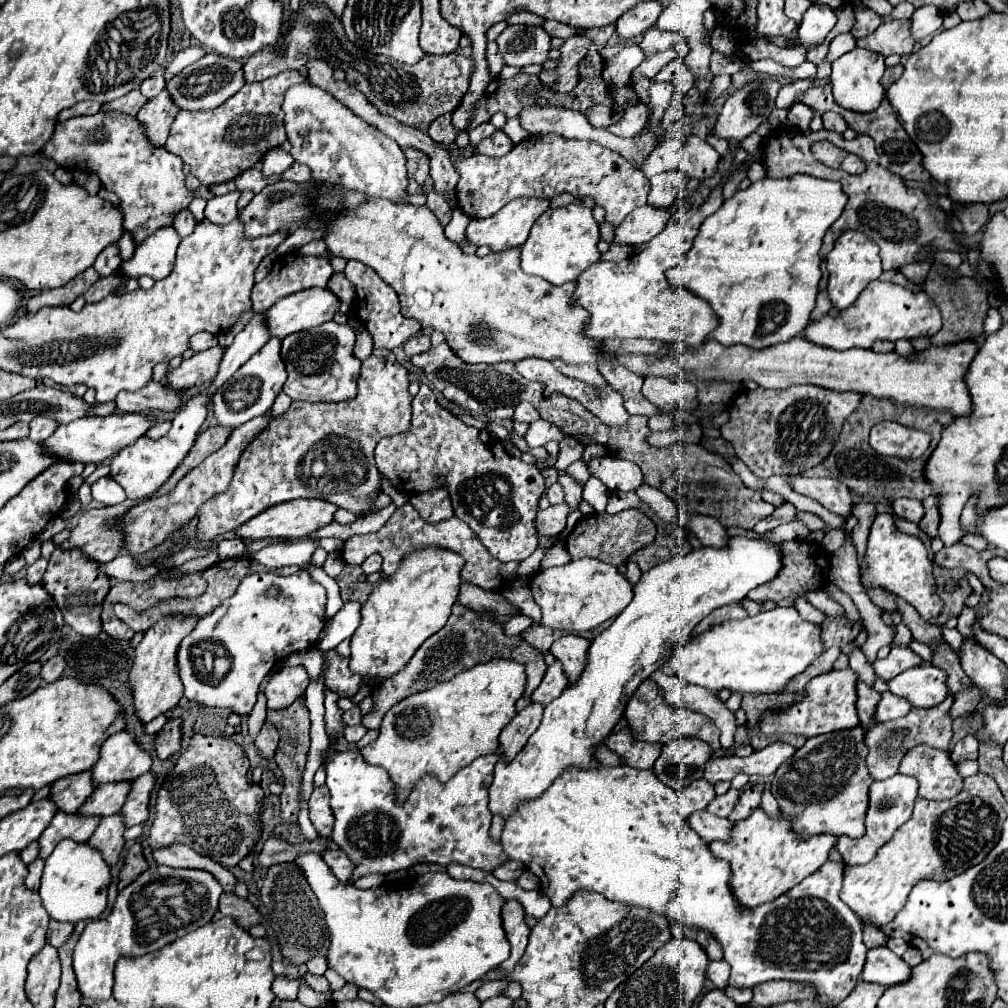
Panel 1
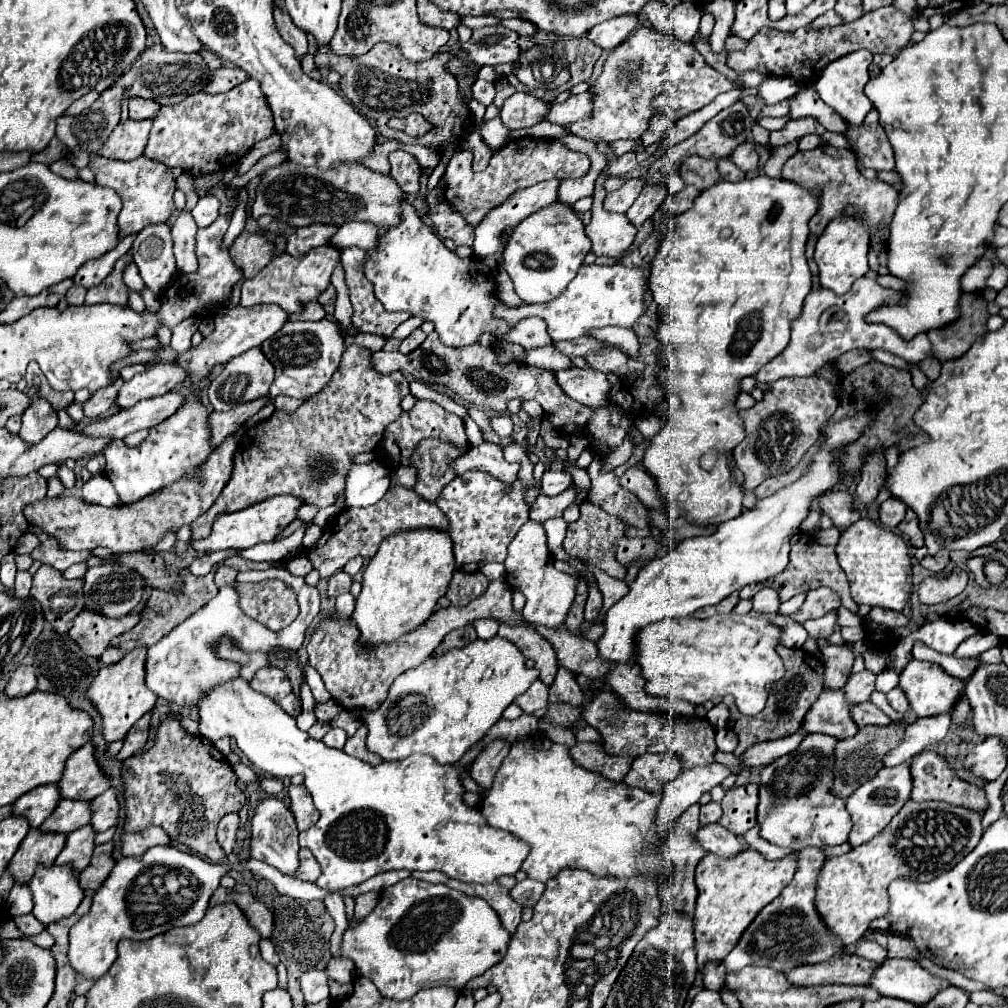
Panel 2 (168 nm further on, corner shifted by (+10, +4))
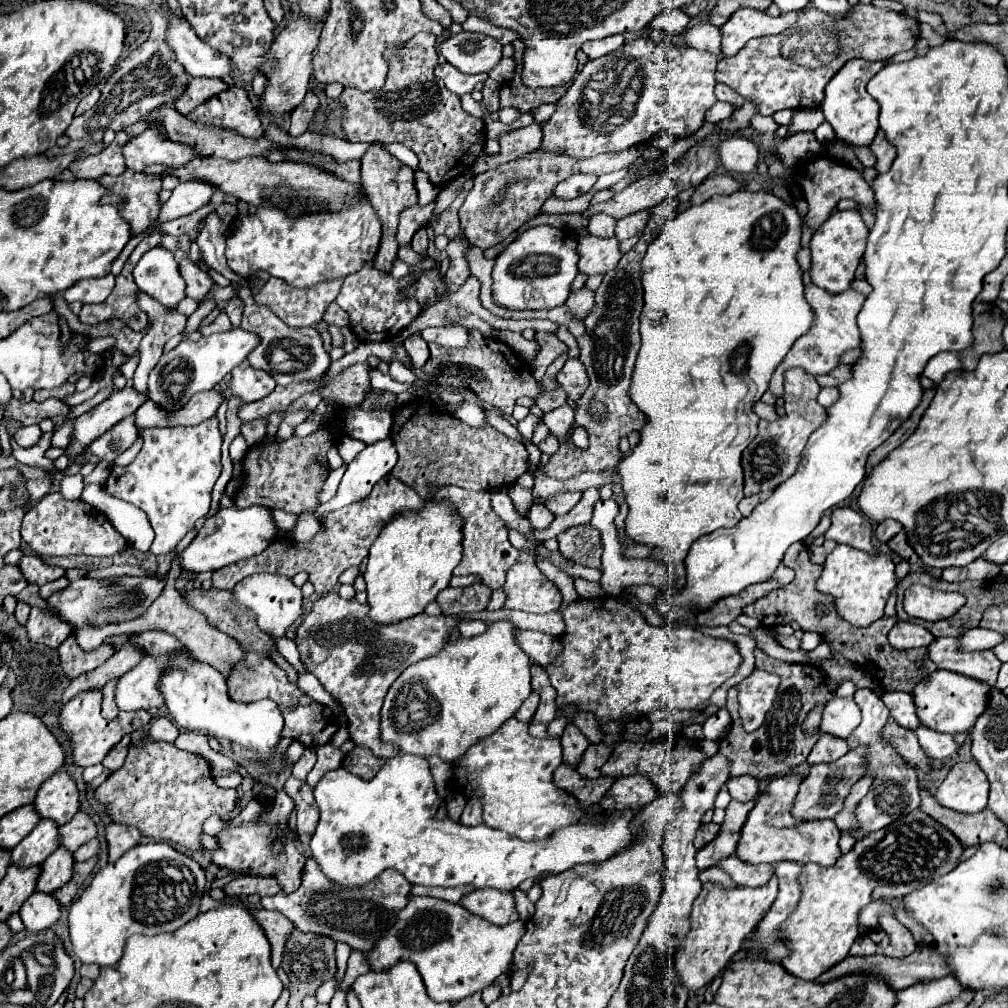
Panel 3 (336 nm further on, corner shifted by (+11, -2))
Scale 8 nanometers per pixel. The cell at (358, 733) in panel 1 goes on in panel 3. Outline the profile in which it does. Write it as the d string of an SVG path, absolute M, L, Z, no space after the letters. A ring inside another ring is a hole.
M327 742L323 746L317 746L315 752L317 752L317 764L313 766L313 770L306 777L306 782L311 788L319 782L319 776L323 776L325 770L339 768L341 760L343 760L343 752L339 748L335 748L331 742Z

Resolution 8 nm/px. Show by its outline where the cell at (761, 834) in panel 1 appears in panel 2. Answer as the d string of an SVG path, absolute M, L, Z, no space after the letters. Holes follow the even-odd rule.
M752 848L740 852L732 860L718 858L716 854L706 854L706 858L696 868L698 900L694 910L694 936L698 968L714 960L724 960L740 940L742 932L758 916L758 912L790 884L794 872L796 862L792 856L768 862Z

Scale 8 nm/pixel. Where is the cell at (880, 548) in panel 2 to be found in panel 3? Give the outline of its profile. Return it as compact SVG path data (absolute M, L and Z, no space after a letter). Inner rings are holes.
M839 544L827 556L821 578L817 580L819 590L825 594L831 594L835 598L837 612L855 626L869 626L871 622L879 620L883 616L883 608L897 584L899 584L899 580L895 576L895 562L889 554L883 554L883 552L869 554L869 552L851 548L847 544Z

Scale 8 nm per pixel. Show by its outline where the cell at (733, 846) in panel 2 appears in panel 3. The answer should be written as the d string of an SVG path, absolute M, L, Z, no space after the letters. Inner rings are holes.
M731 854L723 860L719 860L717 866L723 872L727 872L735 884L753 886L753 888L765 884L773 874L773 864L757 864L755 866L755 864L749 864L745 860L741 860L737 854Z

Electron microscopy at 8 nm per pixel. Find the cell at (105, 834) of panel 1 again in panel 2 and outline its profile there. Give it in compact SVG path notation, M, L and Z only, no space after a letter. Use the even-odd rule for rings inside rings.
M82 826L80 830L74 830L72 834L68 834L64 850L58 854L56 858L56 866L72 866L72 870L82 872L92 858L92 850L94 850L94 836L96 832L92 830L92 826Z

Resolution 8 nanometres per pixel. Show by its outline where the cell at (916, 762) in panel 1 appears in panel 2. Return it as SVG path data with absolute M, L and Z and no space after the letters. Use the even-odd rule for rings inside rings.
M922 752L922 754L914 756L910 770L912 770L912 778L914 778L912 800L916 800L916 802L928 802L928 800L952 802L956 806L968 806L970 810L978 810L982 814L988 810L988 800L984 796L984 790L978 788L976 784L968 784L968 782L962 782L960 778L956 778L952 768L946 764L946 760L942 756L938 756L936 752Z

